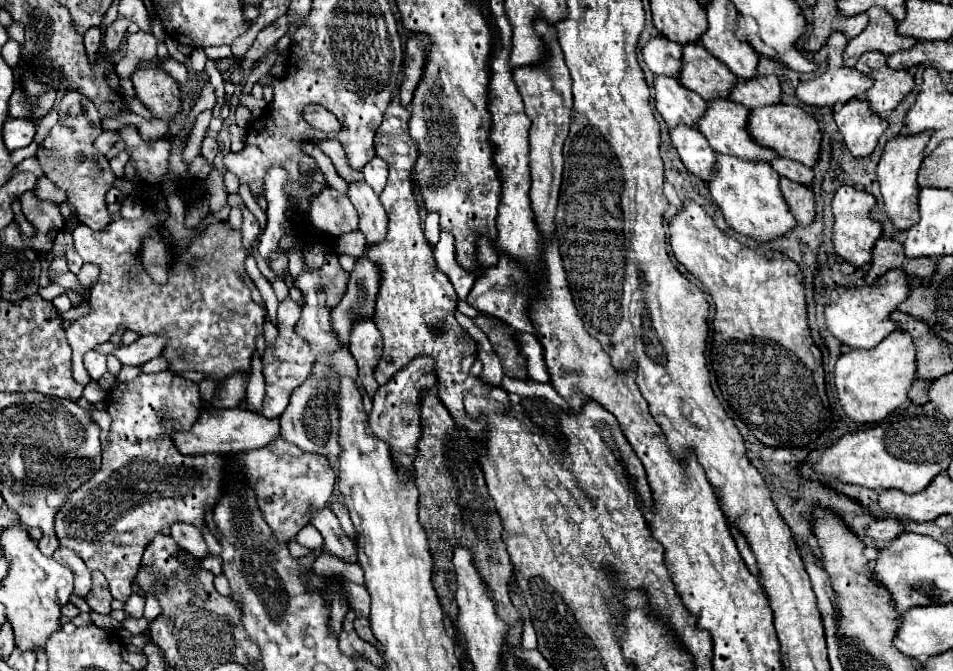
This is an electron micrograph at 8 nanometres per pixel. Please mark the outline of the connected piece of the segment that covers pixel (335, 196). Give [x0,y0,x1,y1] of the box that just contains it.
[307,186,359,236]

